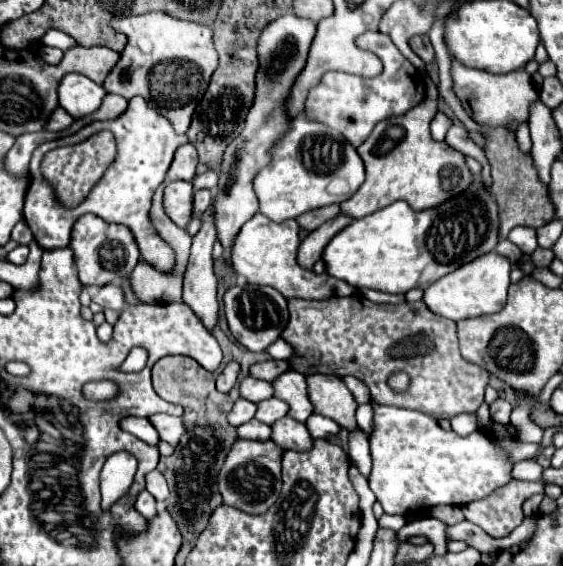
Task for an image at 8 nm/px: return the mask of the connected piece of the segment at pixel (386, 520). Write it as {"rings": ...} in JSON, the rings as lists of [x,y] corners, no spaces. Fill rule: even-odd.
{"rings":[[[384,513],[378,521],[380,521],[382,527],[390,527],[390,529],[394,529],[394,531],[398,531],[398,529],[402,529],[402,527],[406,525],[406,519],[404,519],[402,515],[386,515],[386,513]]]}

